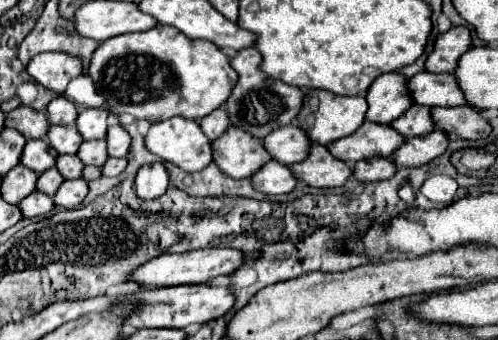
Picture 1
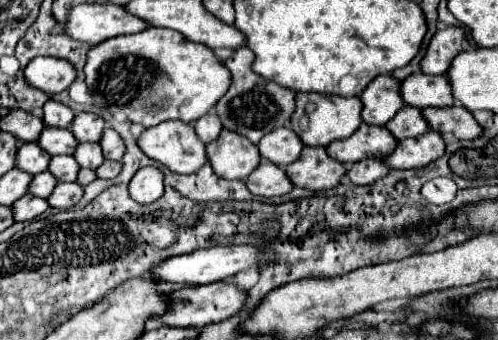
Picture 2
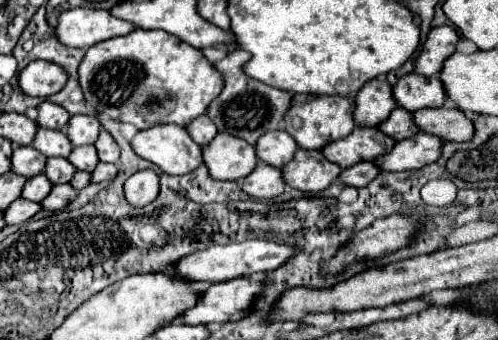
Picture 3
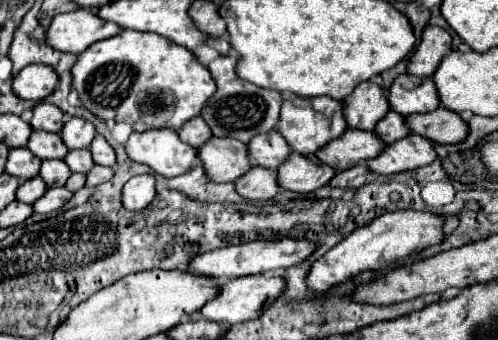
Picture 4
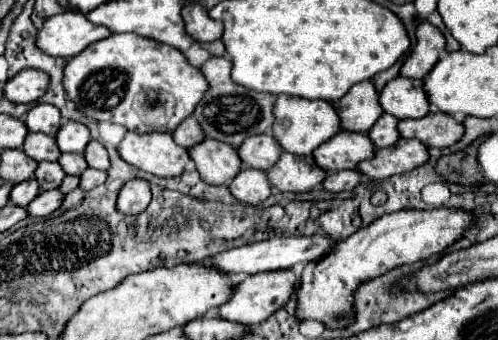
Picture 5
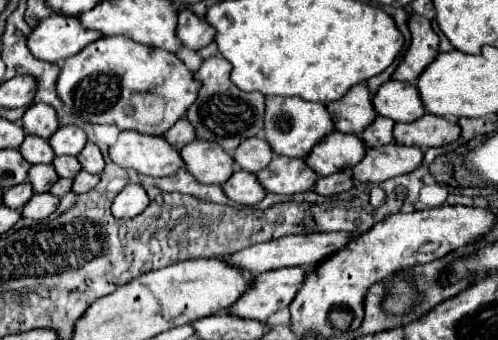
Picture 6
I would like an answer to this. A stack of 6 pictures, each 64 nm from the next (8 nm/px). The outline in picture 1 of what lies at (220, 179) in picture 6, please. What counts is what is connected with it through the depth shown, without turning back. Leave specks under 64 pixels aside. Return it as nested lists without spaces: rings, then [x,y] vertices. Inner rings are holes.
[[[228,128],[218,140],[212,142],[214,162],[230,178],[250,178],[256,174],[272,156],[264,152],[264,142],[256,140],[242,128]]]

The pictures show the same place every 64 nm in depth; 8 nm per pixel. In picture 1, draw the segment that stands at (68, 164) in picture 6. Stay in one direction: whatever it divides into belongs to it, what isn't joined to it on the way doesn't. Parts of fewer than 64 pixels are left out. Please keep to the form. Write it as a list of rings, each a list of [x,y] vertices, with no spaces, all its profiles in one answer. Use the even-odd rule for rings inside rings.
[[[90,140],[84,142],[78,150],[80,160],[84,160],[84,164],[94,164],[94,166],[102,166],[108,160],[108,150],[106,150],[106,140]]]

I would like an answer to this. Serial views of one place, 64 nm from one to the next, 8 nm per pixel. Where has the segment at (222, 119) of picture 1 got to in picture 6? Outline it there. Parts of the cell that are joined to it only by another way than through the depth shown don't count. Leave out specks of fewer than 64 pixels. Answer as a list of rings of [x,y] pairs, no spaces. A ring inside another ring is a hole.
[[[178,120],[166,134],[164,138],[178,150],[182,150],[186,144],[194,142],[196,140],[196,130],[192,128],[192,124],[188,124],[188,120]]]

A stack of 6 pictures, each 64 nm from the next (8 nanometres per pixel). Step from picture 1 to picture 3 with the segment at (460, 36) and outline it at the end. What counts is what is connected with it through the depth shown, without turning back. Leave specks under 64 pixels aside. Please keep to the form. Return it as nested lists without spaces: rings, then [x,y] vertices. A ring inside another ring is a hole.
[[[452,26],[432,28],[424,44],[424,50],[416,60],[416,68],[414,68],[416,74],[422,76],[440,74],[444,62],[456,52],[456,44],[458,44],[458,32]]]

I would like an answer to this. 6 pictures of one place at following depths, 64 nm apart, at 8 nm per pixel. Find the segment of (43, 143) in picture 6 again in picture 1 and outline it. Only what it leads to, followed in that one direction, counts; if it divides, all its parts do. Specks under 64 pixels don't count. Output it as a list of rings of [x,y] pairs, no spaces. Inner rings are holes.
[[[52,126],[48,130],[48,144],[58,150],[58,154],[76,154],[84,138],[76,132],[76,126]]]

